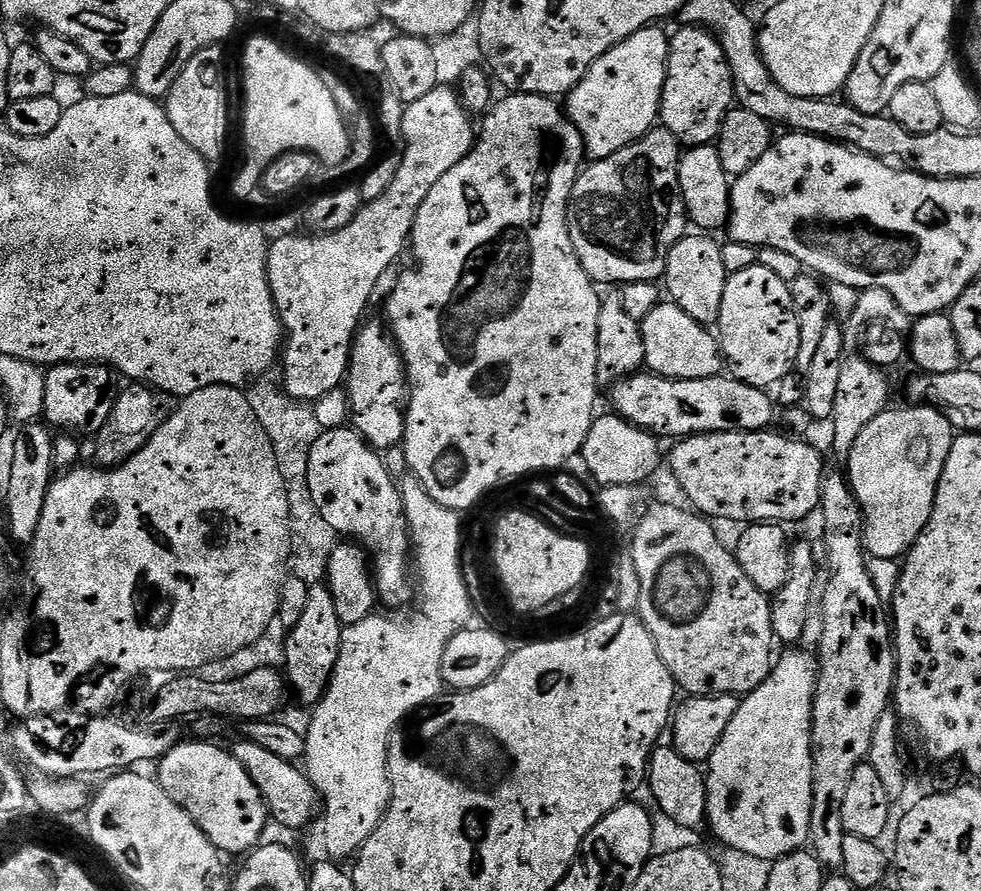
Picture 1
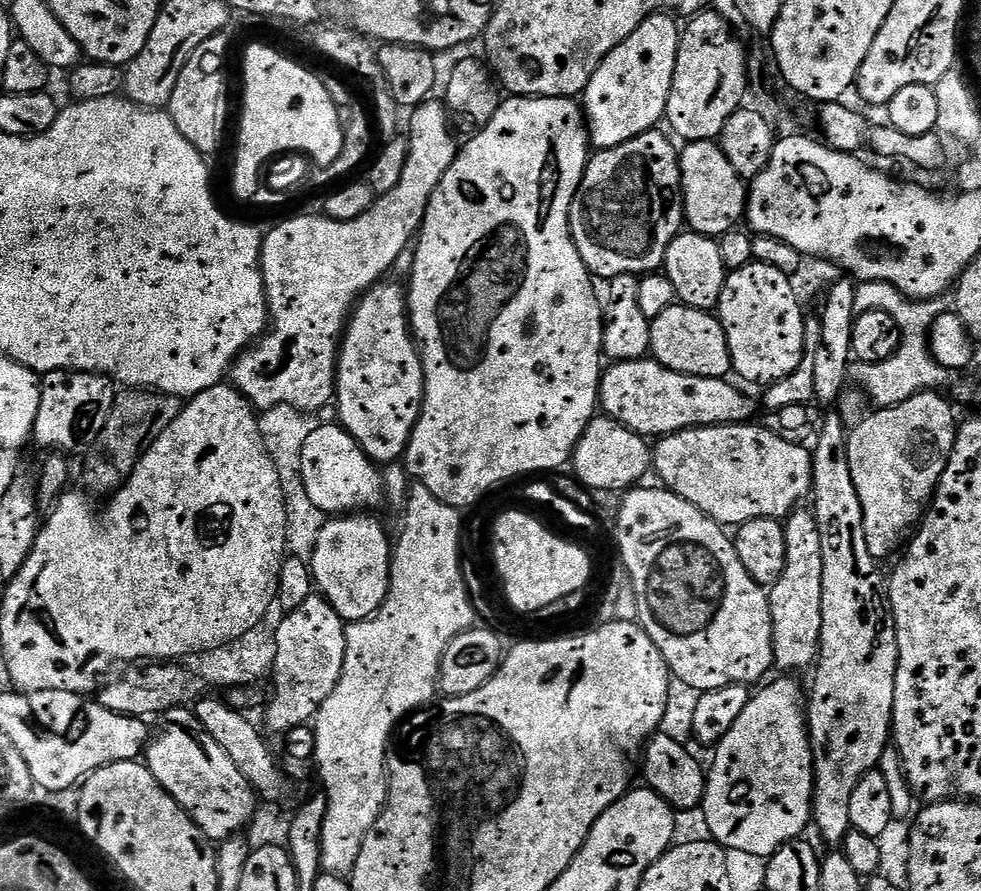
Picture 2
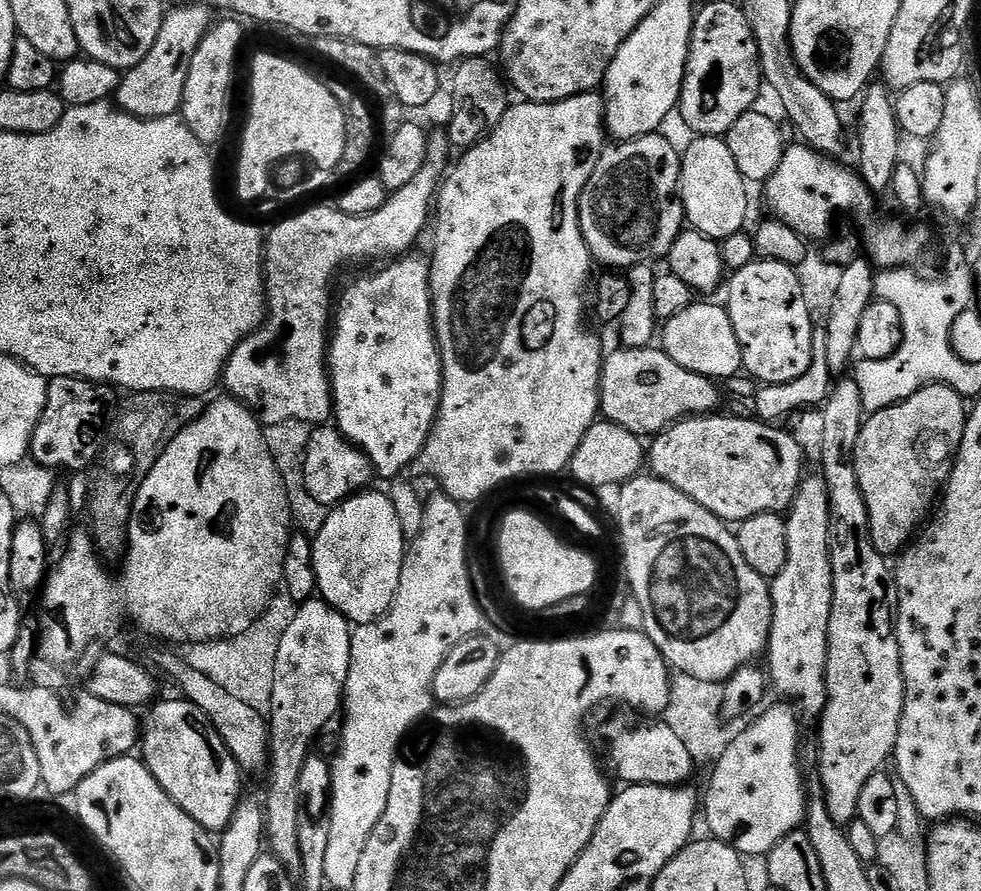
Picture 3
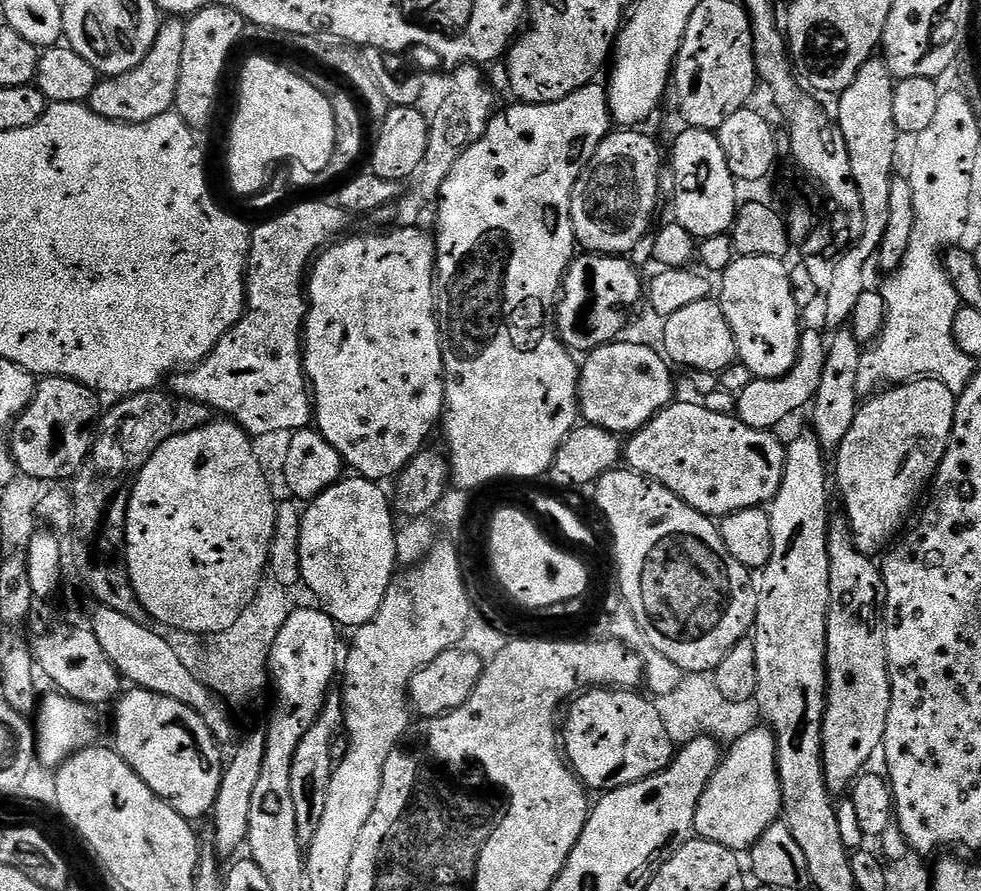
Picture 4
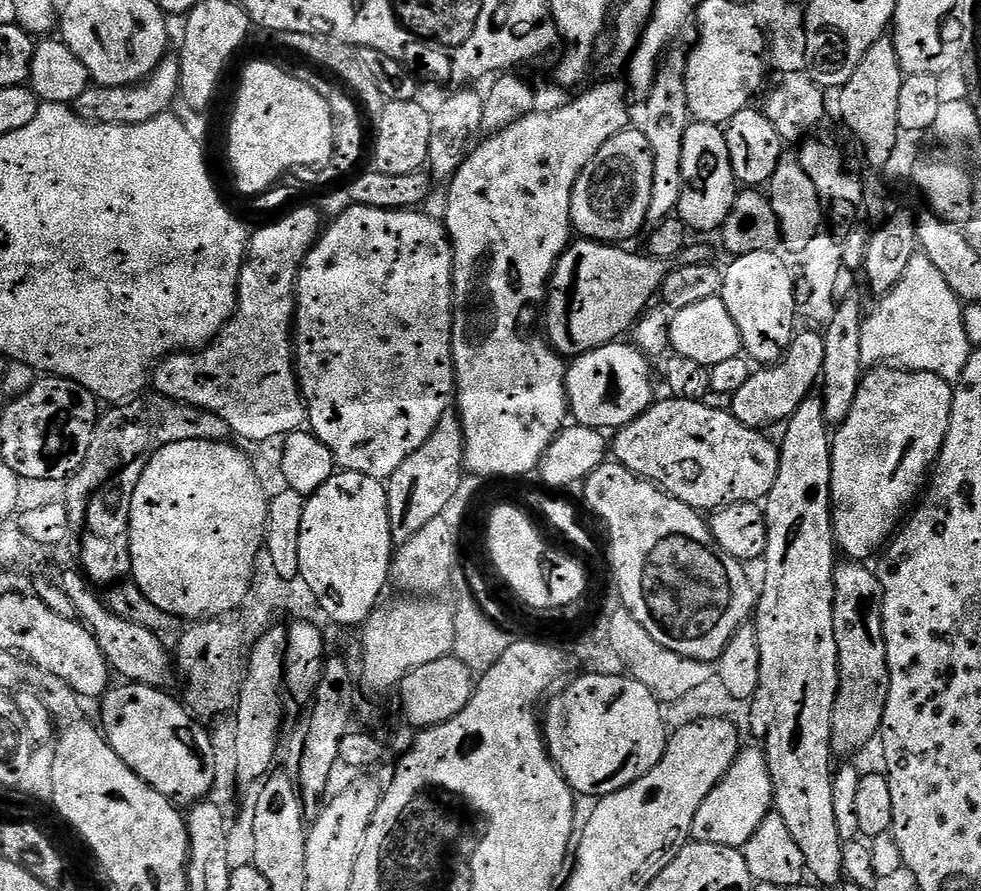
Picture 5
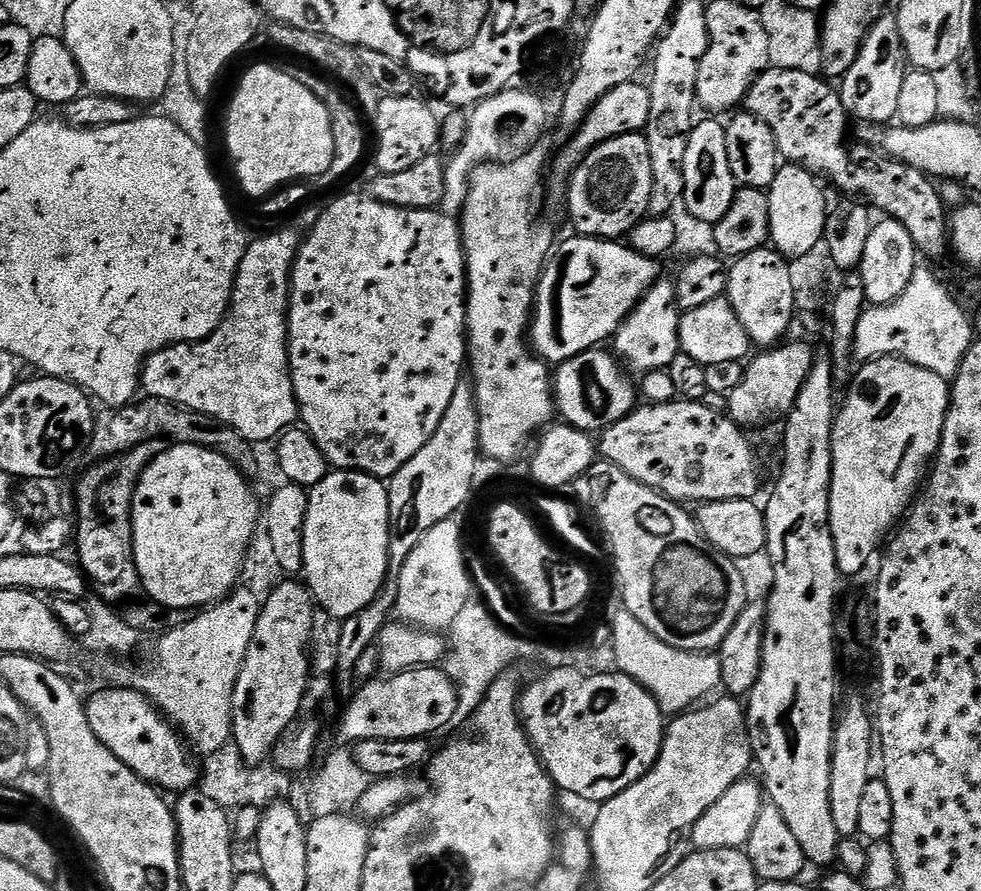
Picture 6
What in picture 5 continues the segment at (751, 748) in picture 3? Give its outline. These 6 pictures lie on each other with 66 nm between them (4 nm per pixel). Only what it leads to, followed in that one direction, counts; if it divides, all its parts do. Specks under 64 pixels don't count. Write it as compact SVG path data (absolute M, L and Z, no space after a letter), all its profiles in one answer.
M745 747L736 755L736 761L718 786L714 786L714 790L706 794L702 806L698 806L698 814L694 814L692 823L692 840L743 849L744 843L751 838L754 830L758 830L758 826L762 826L773 808L772 779L763 751L759 747Z

